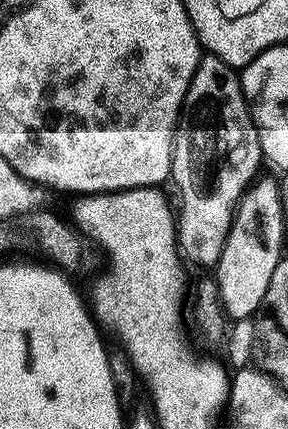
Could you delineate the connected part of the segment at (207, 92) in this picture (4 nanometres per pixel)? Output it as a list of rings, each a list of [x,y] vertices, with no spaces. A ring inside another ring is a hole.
[[[212,55],[202,56],[187,91],[177,137],[173,140],[171,181],[181,192],[177,240],[190,266],[216,270],[237,215],[237,206],[258,180],[261,165],[261,140],[249,114],[238,70]]]

